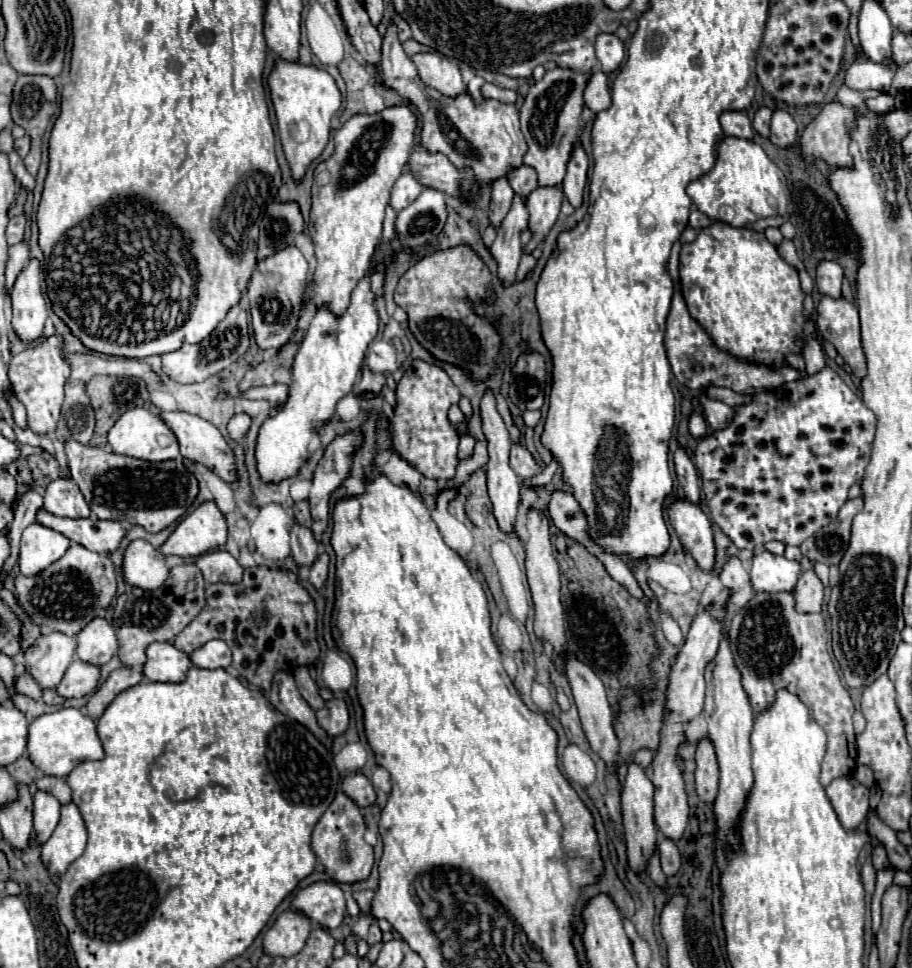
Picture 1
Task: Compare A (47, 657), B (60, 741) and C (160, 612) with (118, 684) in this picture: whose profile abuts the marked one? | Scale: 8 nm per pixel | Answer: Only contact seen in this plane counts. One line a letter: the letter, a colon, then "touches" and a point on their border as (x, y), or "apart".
A: apart
B: touches (88, 715)
C: touches (131, 667)

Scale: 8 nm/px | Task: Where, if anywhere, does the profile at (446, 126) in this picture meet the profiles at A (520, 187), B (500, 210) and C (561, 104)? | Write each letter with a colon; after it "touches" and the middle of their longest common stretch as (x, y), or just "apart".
A: touches (514, 169)
B: touches (500, 177)
C: touches (522, 134)

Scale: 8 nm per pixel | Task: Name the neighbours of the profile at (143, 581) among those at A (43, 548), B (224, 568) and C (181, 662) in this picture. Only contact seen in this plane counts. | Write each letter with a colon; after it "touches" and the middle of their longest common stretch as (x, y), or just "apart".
A: apart
B: apart
C: apart

